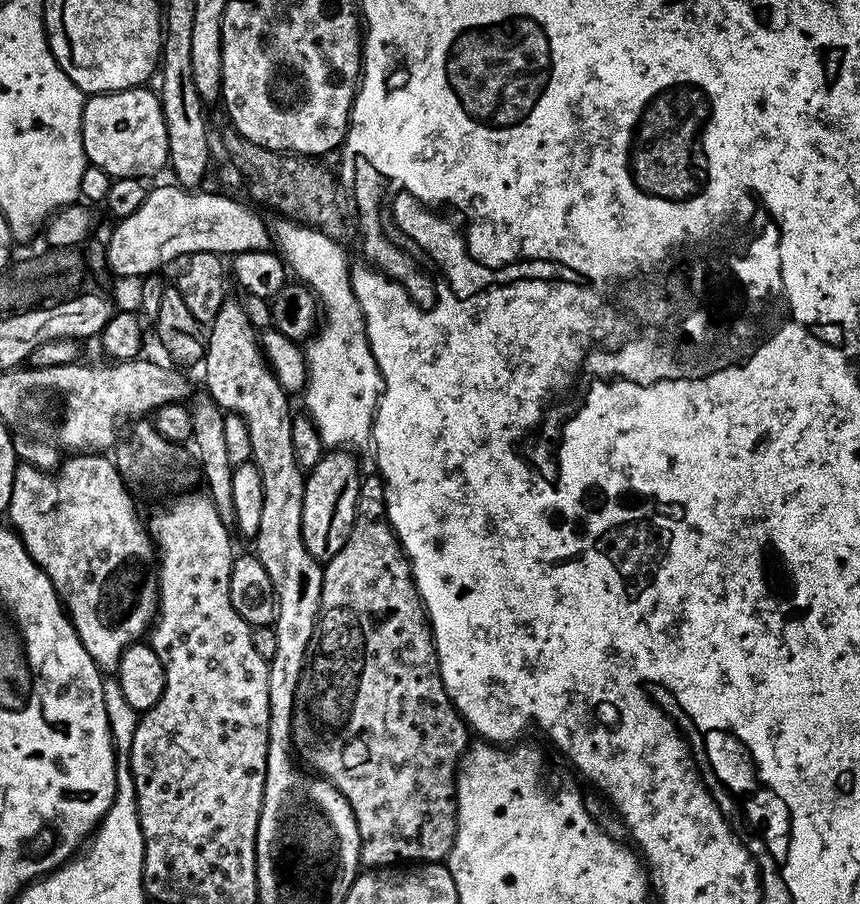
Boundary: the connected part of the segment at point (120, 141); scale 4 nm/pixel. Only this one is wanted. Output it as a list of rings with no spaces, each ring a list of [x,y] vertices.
[[[147,87],[126,88],[122,92],[105,92],[87,97],[84,118],[80,122],[80,133],[84,139],[84,154],[87,163],[107,172],[109,177],[145,178],[151,172],[168,164],[168,131],[164,121],[161,100],[155,91],[147,92]]]

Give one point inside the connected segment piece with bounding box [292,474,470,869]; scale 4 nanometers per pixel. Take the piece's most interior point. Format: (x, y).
(372, 715)

